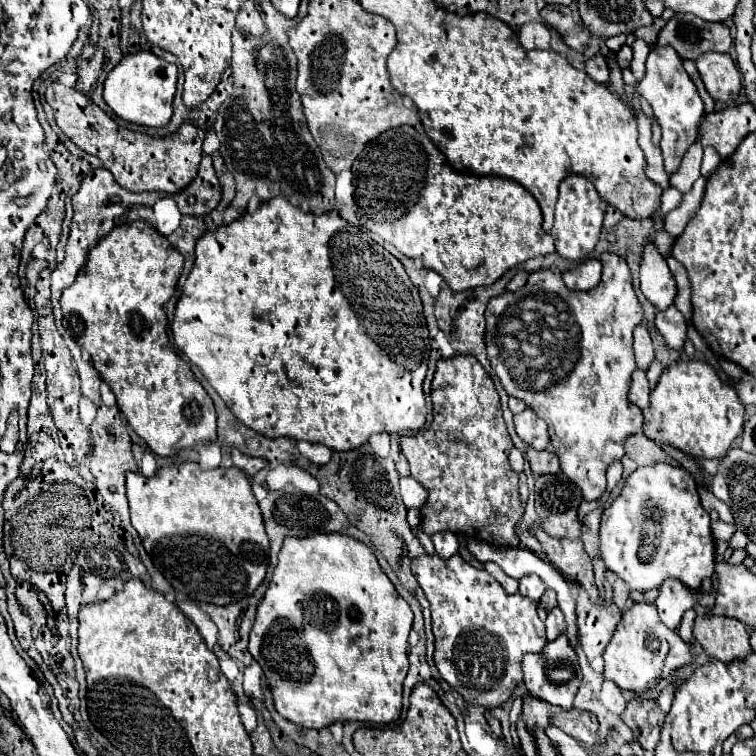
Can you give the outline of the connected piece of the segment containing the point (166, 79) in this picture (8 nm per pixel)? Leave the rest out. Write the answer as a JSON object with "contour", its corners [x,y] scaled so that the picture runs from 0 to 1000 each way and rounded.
{"contour":[[[197,67],[165,73],[139,107],[139,136],[168,163],[192,168],[218,168],[229,152],[229,128],[234,120],[234,89]]]}

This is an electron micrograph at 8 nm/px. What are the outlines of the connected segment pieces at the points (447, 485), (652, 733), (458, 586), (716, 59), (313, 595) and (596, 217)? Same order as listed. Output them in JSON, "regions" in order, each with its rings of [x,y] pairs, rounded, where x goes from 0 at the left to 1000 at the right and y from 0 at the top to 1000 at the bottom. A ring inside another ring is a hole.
{"regions":[[[[602,470],[597,475],[581,475],[575,499],[570,504],[570,528],[573,557],[567,567],[554,575],[530,578],[530,597],[541,610],[544,631],[549,631],[567,647],[567,663],[557,673],[557,700],[565,708],[581,702],[599,702],[607,708],[628,710],[634,716],[644,716],[655,724],[687,724],[681,708],[681,694],[692,681],[684,644],[687,628],[676,620],[671,607],[673,597],[679,594],[679,586],[663,552],[660,522],[652,512],[652,501],[626,470]]],[[[837,925],[829,930],[829,938],[821,946],[821,951],[837,967],[840,980],[845,980],[845,985],[853,993],[866,991],[872,980],[872,967],[880,951],[880,943],[872,938],[869,927]]],[[[557,734],[544,742],[544,758],[570,798],[575,837],[575,880],[583,896],[623,933],[652,938],[665,933],[679,911],[689,903],[689,872],[694,864],[716,864],[721,856],[721,827],[710,813],[710,798],[689,790],[689,784],[668,784],[647,758],[628,753],[610,734],[581,739],[578,734]]],[[[933,70],[919,83],[933,118],[946,134],[972,134],[978,128],[980,97],[964,70]]],[[[422,705],[422,708],[401,710],[401,713],[377,710],[374,724],[369,729],[369,745],[361,755],[361,766],[351,782],[351,790],[343,795],[343,803],[340,803],[340,819],[337,819],[337,827],[329,840],[329,864],[345,880],[353,906],[361,917],[364,938],[380,954],[388,954],[390,959],[398,959],[403,964],[425,964],[425,962],[435,962],[438,956],[446,956],[446,954],[448,956],[488,954],[488,956],[515,959],[528,951],[530,935],[533,935],[530,925],[533,925],[533,898],[541,888],[541,874],[538,874],[541,851],[538,851],[538,845],[541,845],[544,827],[546,827],[546,811],[544,811],[538,795],[525,784],[520,771],[504,755],[493,729],[483,718],[478,718],[467,710],[459,710],[459,708],[448,708],[448,705]]],[[[753,231],[739,245],[739,263],[734,271],[734,298],[729,303],[729,313],[734,316],[737,335],[747,343],[769,343],[776,335],[784,332],[792,306],[798,298],[798,276],[795,276],[795,261],[787,250],[787,245],[771,234],[771,231]]]]}

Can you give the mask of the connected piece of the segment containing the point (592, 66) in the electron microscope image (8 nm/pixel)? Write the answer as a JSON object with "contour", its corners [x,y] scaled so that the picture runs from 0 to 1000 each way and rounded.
{"contour":[[[790,73],[790,75],[779,78],[779,81],[774,83],[774,94],[779,97],[782,104],[787,104],[787,107],[792,107],[792,110],[803,110],[803,107],[806,107],[806,89],[803,89],[798,73]]]}

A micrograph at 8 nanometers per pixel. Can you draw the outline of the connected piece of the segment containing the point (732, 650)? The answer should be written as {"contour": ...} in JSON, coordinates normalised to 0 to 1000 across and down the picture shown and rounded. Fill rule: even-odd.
{"contour":[[[922,816],[917,843],[938,869],[956,877],[985,872],[993,864],[988,829],[967,816]]]}

